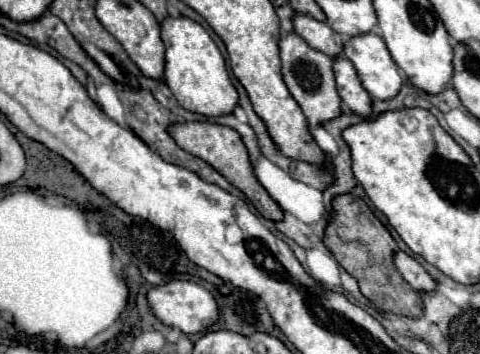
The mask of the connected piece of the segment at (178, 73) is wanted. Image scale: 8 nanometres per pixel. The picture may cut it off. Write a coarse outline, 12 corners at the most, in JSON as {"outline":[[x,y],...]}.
{"outline":[[165,16],[163,80],[183,108],[231,114],[225,58],[191,18]]}

